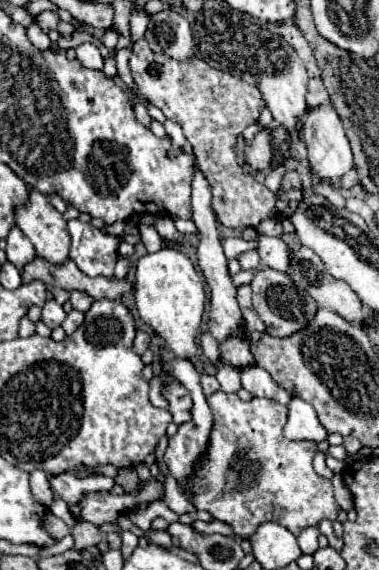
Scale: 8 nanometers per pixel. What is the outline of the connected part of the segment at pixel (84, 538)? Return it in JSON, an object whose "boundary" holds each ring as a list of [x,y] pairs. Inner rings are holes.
{"boundary":[[[81,522],[81,524],[75,524],[73,530],[67,530],[73,534],[75,538],[75,548],[77,550],[83,550],[83,548],[89,548],[89,546],[95,546],[97,542],[95,540],[103,540],[103,534],[99,532],[99,528],[91,522]]]}

